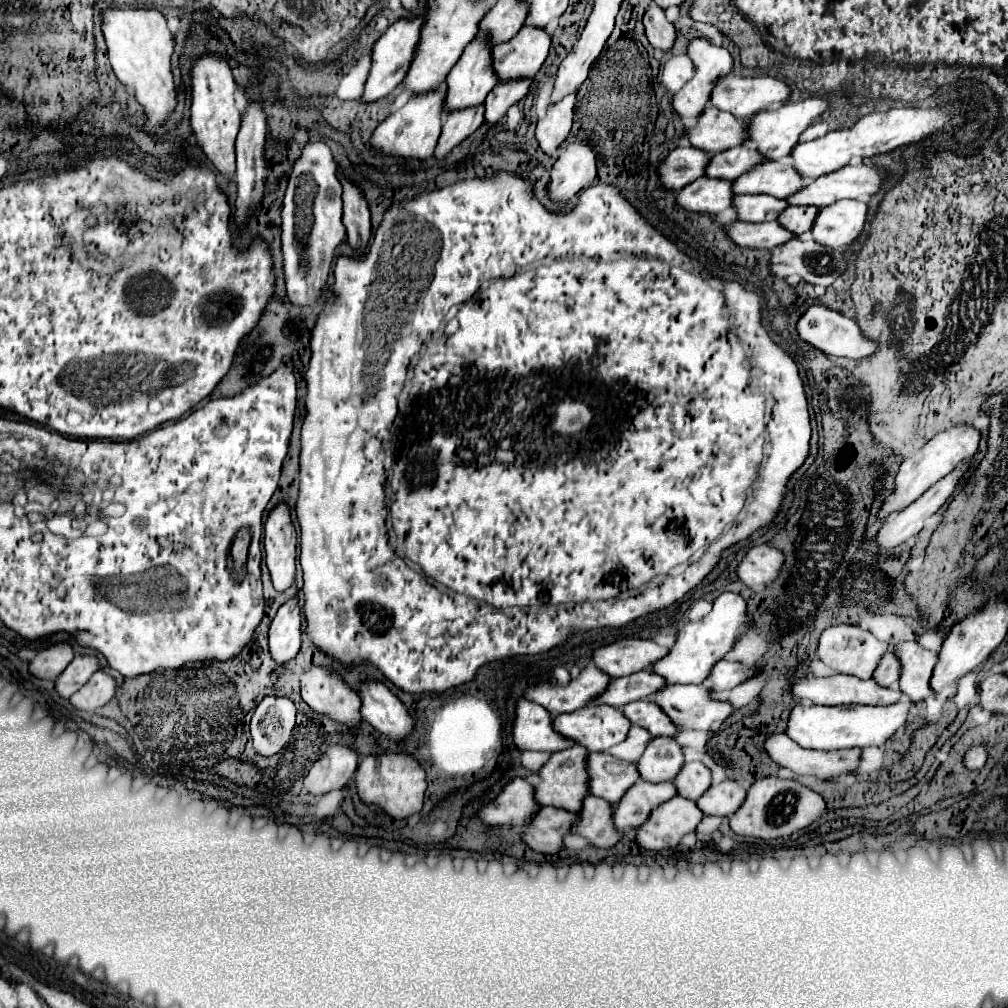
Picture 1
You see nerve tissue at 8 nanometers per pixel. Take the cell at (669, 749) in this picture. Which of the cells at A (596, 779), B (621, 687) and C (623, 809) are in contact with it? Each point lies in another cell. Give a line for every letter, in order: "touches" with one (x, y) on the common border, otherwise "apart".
A: touches (638, 771)
B: apart
C: touches (655, 782)

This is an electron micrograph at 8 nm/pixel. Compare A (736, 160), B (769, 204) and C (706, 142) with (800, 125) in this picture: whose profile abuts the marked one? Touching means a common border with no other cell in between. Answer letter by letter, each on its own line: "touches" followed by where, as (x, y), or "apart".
A: touches (759, 150)
B: apart
C: touches (747, 131)

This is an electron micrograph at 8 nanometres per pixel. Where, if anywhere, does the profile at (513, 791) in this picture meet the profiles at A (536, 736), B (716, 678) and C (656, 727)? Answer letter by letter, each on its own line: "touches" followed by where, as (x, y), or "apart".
A: apart
B: apart
C: apart

